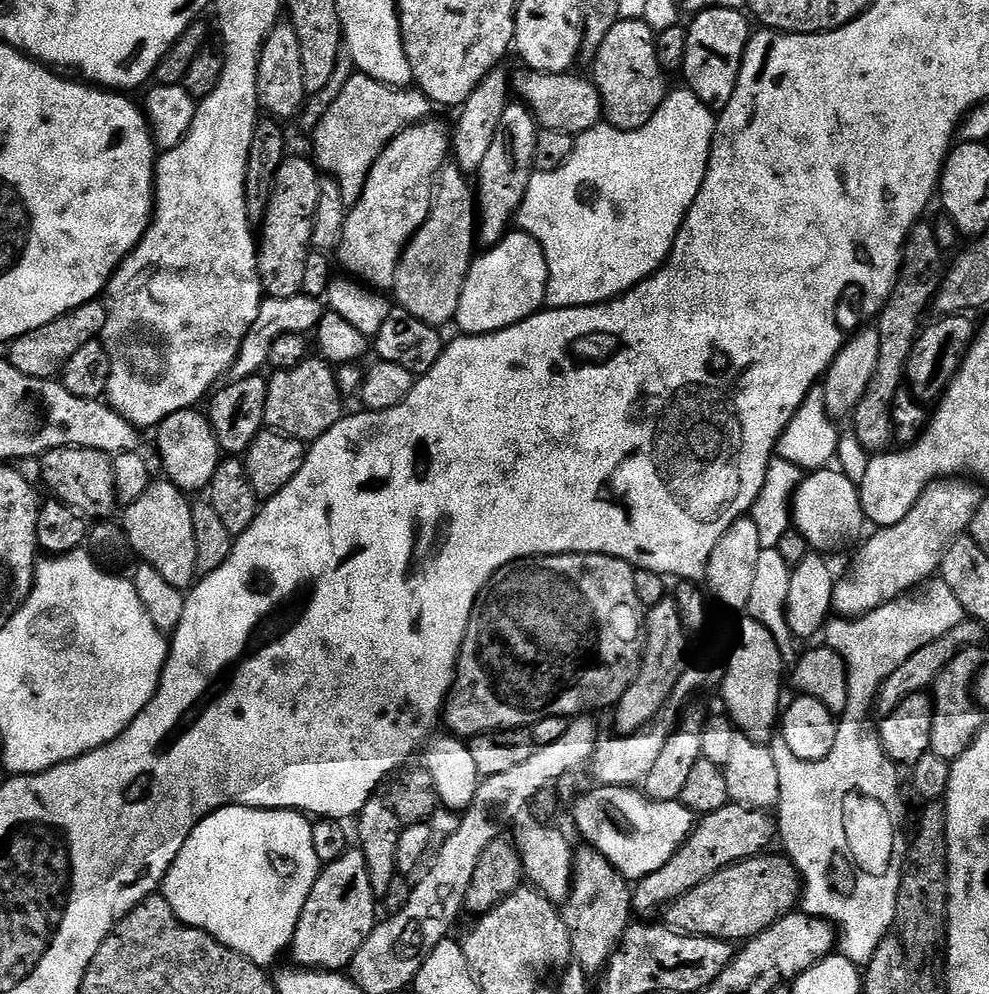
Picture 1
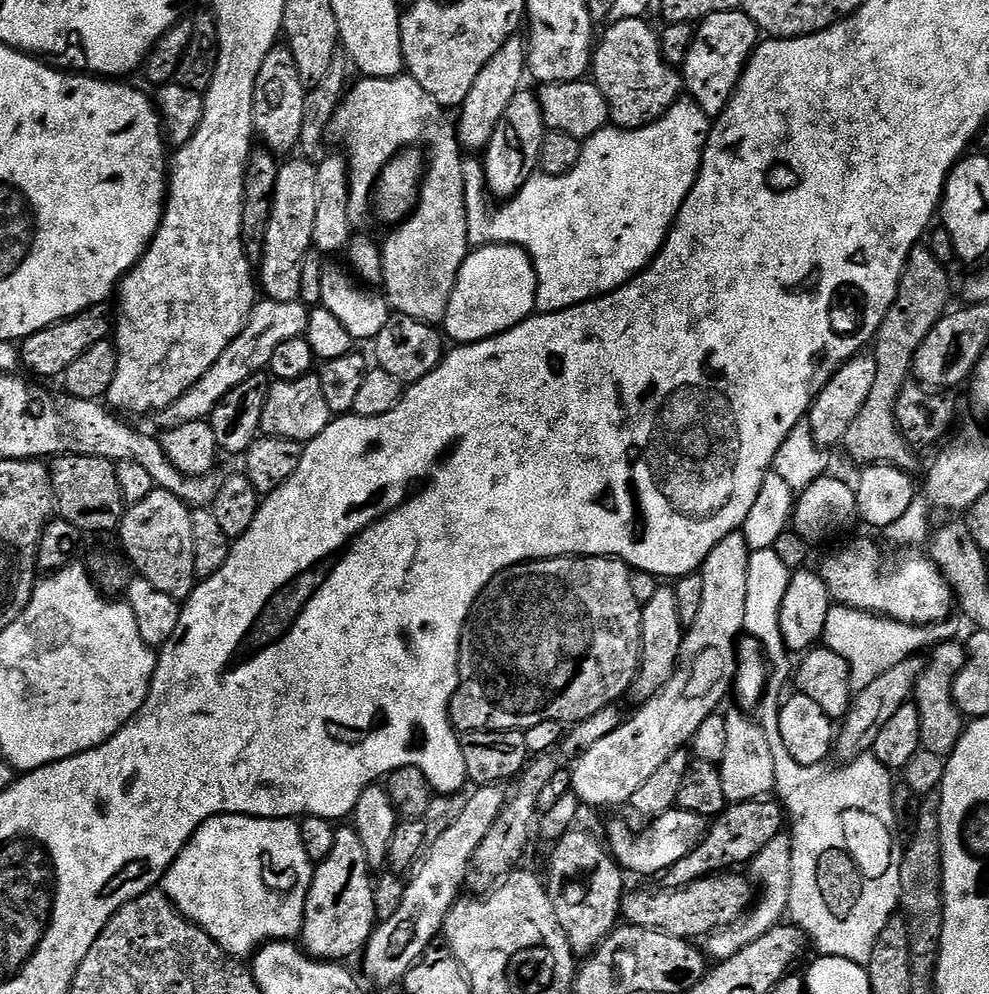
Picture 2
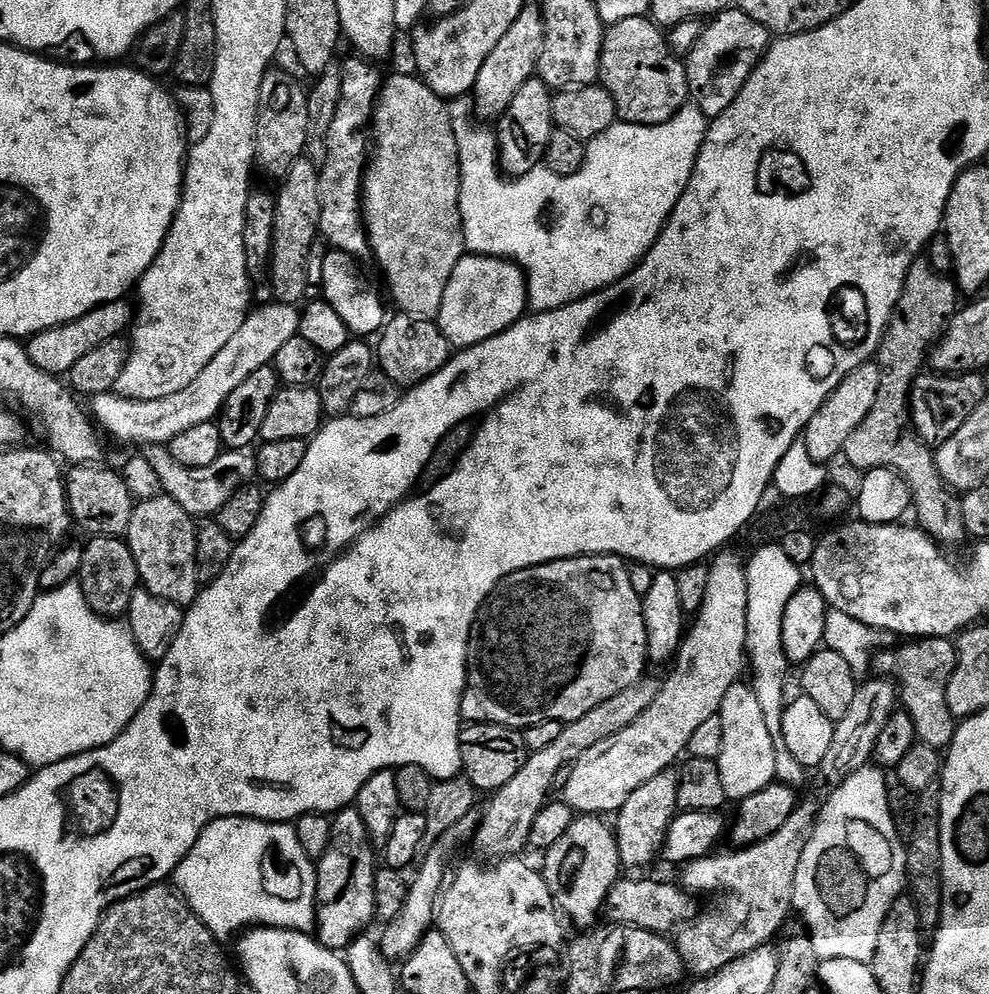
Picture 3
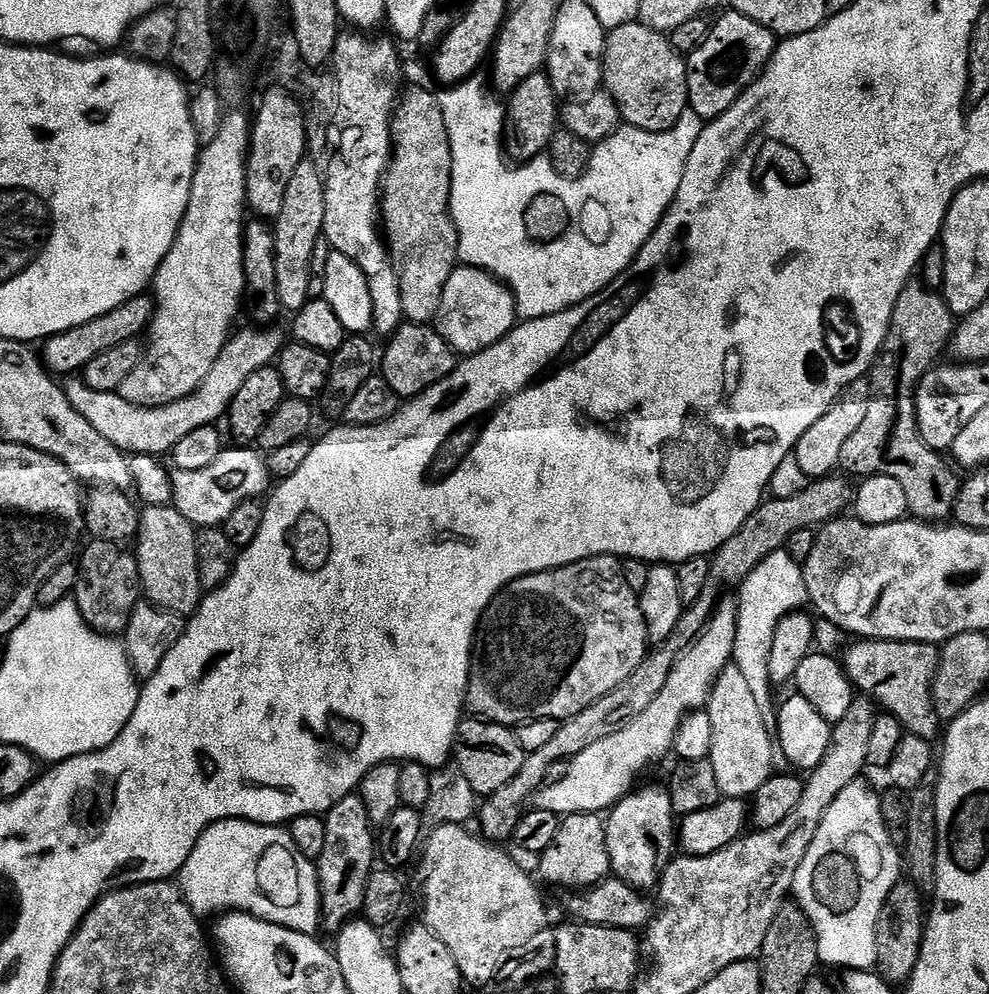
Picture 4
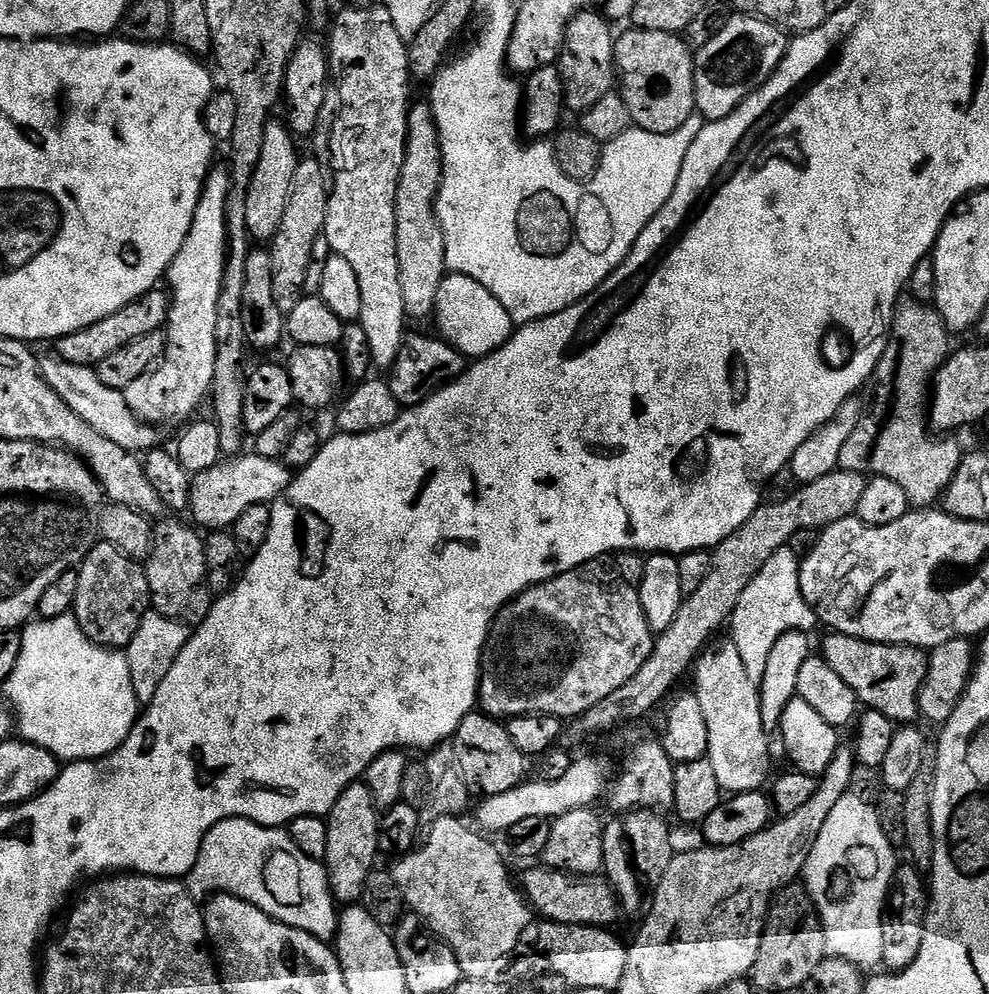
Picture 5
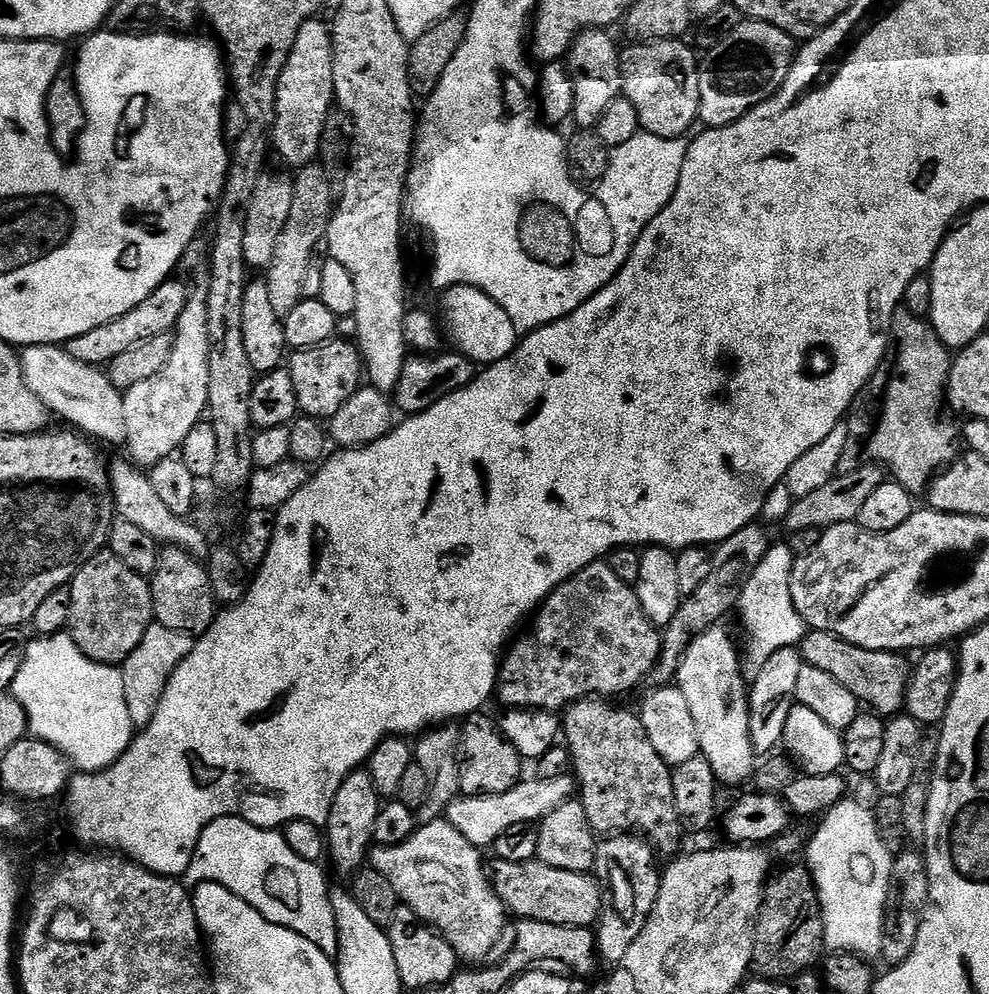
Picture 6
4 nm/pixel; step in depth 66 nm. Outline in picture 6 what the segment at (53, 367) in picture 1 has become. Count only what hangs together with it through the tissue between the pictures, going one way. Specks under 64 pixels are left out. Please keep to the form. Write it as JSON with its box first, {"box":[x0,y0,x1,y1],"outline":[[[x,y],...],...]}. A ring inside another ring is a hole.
{"box":[66,279,190,366],"outline":[[[176,279],[165,280],[162,286],[158,286],[158,290],[154,290],[154,294],[150,294],[150,298],[145,298],[141,304],[134,306],[134,310],[122,314],[122,318],[114,318],[114,322],[106,322],[106,326],[98,326],[68,341],[66,347],[70,358],[78,358],[78,362],[106,366],[114,358],[118,358],[118,354],[132,349],[138,342],[146,342],[146,338],[158,338],[158,334],[172,332],[182,310],[186,310],[190,295],[190,288]]]}

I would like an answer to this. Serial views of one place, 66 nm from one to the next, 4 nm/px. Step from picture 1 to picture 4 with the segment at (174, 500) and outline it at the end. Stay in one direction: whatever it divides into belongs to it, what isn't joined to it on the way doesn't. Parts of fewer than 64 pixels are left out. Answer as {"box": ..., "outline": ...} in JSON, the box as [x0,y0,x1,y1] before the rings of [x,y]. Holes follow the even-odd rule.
{"box":[134,506,202,618],"outline":[[[175,506],[145,507],[134,541],[143,599],[181,618],[191,617],[202,599],[196,533],[197,529],[182,518]]]}

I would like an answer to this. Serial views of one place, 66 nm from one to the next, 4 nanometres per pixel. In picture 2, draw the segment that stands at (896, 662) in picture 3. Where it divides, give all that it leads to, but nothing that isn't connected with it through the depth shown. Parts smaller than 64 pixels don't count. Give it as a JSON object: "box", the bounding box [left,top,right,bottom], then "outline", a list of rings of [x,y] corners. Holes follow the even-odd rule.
{"box":[914,642,968,757],"outline":[[[959,642],[938,643],[931,649],[932,657],[921,667],[920,676],[916,679],[914,703],[922,718],[923,751],[949,757],[960,741],[960,734],[966,727],[965,717],[960,715],[958,706],[952,700],[952,681],[962,670],[968,657],[965,645]]]}

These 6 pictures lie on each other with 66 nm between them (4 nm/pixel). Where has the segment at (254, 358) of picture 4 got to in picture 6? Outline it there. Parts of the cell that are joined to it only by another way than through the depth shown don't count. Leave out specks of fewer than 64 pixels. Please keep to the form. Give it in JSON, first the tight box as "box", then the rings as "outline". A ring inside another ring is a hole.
{"box":[19,344,128,445],"outline":[[[33,344],[19,353],[24,381],[47,406],[53,417],[61,416],[65,425],[79,430],[93,441],[123,445],[128,439],[124,398],[121,389],[110,382],[107,371],[95,364],[70,358],[67,347],[54,344]]]}

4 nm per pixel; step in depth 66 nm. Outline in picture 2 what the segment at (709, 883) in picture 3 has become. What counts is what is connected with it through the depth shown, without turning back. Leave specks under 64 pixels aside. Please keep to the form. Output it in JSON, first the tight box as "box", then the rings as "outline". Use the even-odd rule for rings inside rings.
{"box":[706,835,792,961],"outline":[[[791,835],[776,836],[774,842],[770,842],[770,846],[766,846],[766,850],[762,850],[762,854],[758,854],[751,860],[751,868],[751,879],[758,882],[758,895],[755,897],[754,907],[745,912],[744,917],[736,923],[719,928],[707,937],[706,952],[711,959],[713,956],[713,961],[729,960],[734,954],[738,954],[738,950],[750,946],[750,942],[758,942],[758,938],[762,938],[762,934],[766,934],[785,919],[790,902],[790,882],[792,881]]]}

